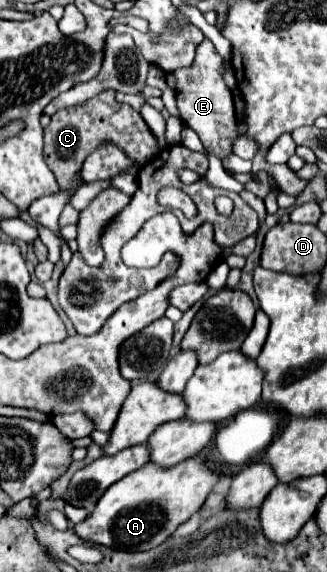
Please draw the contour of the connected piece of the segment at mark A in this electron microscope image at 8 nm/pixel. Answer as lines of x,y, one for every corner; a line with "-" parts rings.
192,457
176,467
162,469
154,463
146,463
140,471
126,475
100,497
94,511
78,525
74,533
90,543
104,545
110,549
124,551
148,551
164,543
180,523
194,515
204,499
208,497
212,485
220,479
220,473
208,469
202,457

